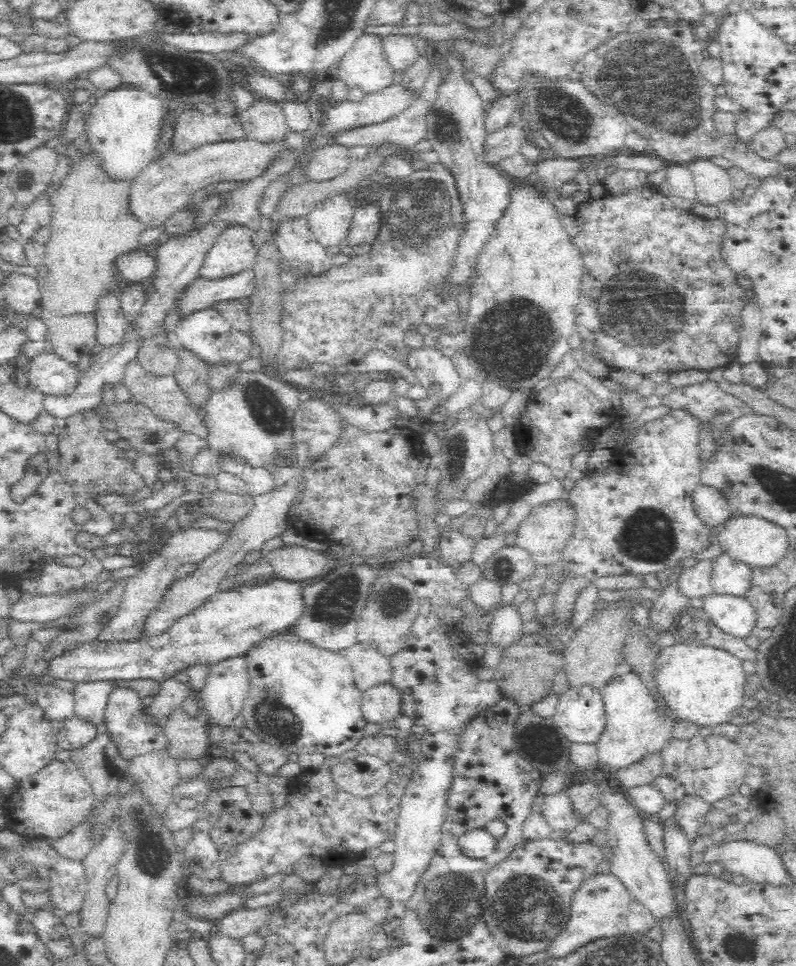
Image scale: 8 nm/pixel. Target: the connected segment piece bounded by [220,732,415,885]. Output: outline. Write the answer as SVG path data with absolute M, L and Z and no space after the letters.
M382 732L362 737L356 752L360 752L360 754L366 752L366 754L379 756L390 765L391 781L378 794L367 799L358 799L340 789L331 777L332 766L334 762L340 762L340 759L334 760L334 758L328 757L328 760L316 772L302 771L299 775L289 779L289 793L284 806L264 814L265 831L246 843L234 858L221 858L221 879L231 885L248 885L266 877L276 875L285 877L293 873L292 866L307 854L319 857L326 856L328 862L345 861L348 854L354 854L354 852L358 854L358 852L368 850L368 848L376 848L387 840L393 840L397 831L401 798L405 795L407 784L413 777L415 767L412 766L409 755L404 755L398 751L395 738Z

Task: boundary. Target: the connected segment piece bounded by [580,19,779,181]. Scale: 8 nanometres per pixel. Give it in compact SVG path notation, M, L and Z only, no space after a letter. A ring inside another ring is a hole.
M661 19L654 21L651 24L656 24L656 26L650 26L650 28L644 28L638 30L638 34L630 34L628 36L628 31L624 33L620 33L618 36L615 36L612 40L606 41L604 44L601 44L596 51L590 52L586 58L584 58L584 66L586 72L583 72L580 77L580 81L586 86L586 88L594 94L594 96L598 96L598 98L604 103L608 104L608 106L615 112L622 115L622 120L626 121L626 127L636 133L640 133L643 140L647 141L647 144L650 144L649 150L650 152L658 157L662 161L668 162L668 164L675 165L684 165L686 163L692 163L698 161L700 159L706 160L708 158L714 158L716 156L720 156L720 158L725 158L726 160L734 163L735 166L735 174L738 177L743 177L746 180L762 180L775 174L779 165L776 162L773 162L772 159L765 159L764 157L758 156L754 150L746 144L746 141L742 141L742 137L738 137L738 134L718 134L718 130L715 127L715 122L713 116L717 113L717 108L715 105L715 98L718 96L716 94L716 90L714 89L714 85L705 81L700 75L699 66L700 63L705 58L706 54L702 52L702 48L705 48L704 44L702 44L701 40L695 36L695 32L692 28L688 27L688 25L684 24L684 22L680 22L678 19L673 20L671 24L665 24Z

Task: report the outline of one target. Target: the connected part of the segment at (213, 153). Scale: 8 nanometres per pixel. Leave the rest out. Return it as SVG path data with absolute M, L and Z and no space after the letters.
M252 140L244 142L220 142L204 144L188 153L166 154L144 168L134 180L130 207L146 229L164 226L172 215L182 212L190 204L194 194L210 184L248 181L260 175L285 144L260 144Z

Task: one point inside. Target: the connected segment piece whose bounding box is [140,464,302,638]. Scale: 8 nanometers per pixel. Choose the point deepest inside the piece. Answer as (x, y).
(267, 520)

